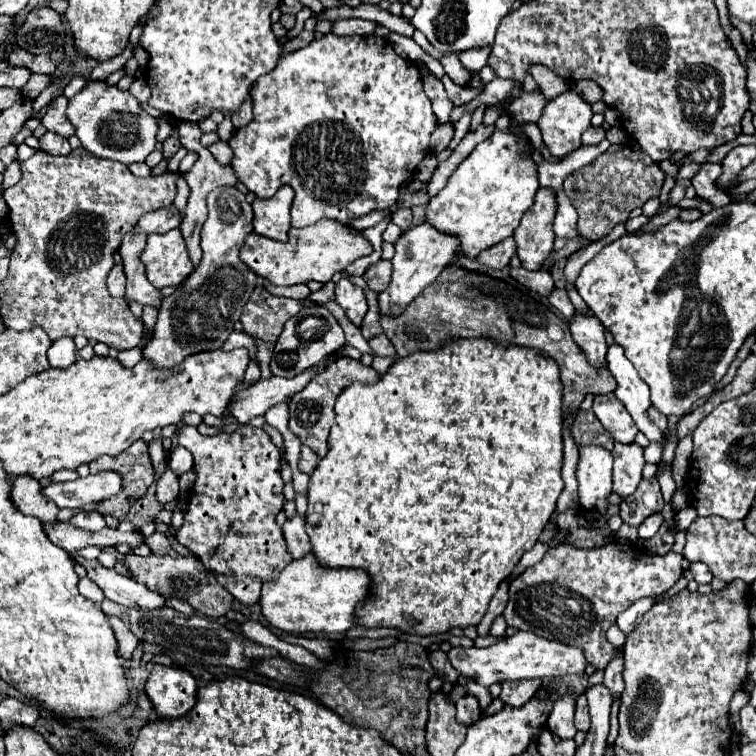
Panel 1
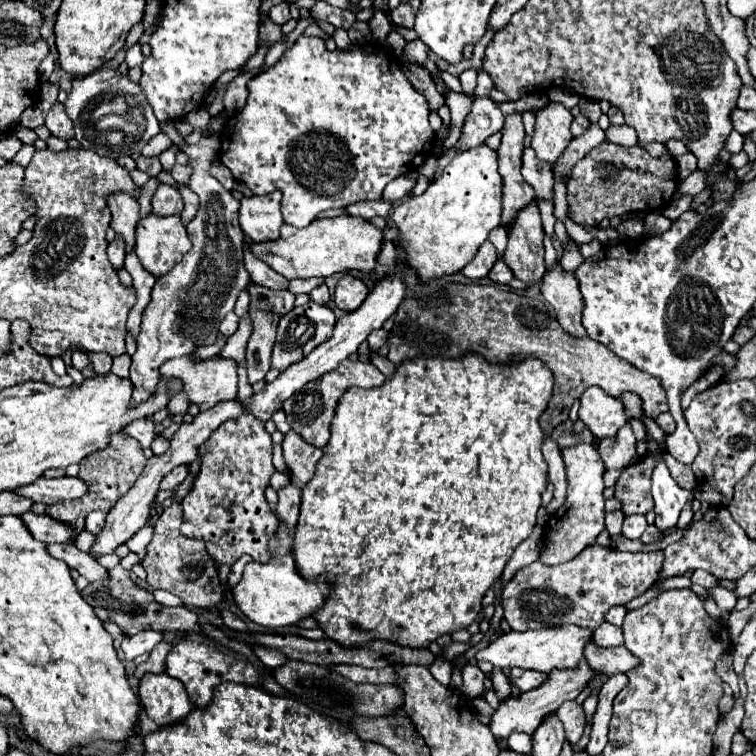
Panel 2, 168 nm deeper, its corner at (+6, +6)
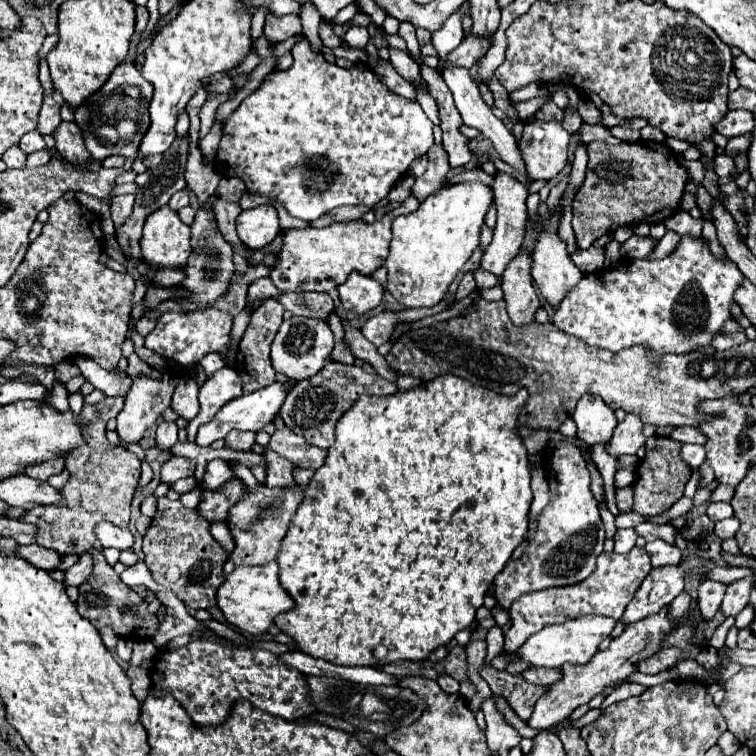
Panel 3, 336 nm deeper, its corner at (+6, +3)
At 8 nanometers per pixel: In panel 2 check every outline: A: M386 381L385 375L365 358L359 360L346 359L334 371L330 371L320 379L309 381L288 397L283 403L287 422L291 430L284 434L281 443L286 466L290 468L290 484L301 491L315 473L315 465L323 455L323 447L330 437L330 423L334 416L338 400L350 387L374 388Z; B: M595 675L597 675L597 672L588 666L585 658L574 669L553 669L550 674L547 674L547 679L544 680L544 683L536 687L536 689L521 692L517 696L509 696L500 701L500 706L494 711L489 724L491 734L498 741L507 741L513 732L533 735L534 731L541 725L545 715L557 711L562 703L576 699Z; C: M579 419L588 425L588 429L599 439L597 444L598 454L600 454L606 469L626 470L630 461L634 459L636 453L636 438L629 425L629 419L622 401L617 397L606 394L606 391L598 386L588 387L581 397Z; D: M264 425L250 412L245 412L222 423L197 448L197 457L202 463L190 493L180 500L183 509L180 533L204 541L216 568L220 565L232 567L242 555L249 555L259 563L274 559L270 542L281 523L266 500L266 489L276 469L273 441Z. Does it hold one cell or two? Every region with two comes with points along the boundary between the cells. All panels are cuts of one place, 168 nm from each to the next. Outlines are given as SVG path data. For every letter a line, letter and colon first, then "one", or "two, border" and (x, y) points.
A: two, border (291, 430), (297, 432), (311, 444), (322, 448)
B: one
C: two, border (628, 423), (613, 436), (605, 436), (599, 440)
D: one

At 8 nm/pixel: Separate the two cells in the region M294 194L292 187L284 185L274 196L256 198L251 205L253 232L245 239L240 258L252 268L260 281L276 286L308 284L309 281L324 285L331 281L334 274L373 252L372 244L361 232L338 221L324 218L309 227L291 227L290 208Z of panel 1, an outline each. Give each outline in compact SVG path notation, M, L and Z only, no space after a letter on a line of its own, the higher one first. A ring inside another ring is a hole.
M284 185L269 199L256 198L251 205L253 232L274 241L288 240L291 228L290 208L294 194L292 187Z
M324 218L309 227L291 227L289 239L285 242L274 241L252 232L240 249L240 258L252 268L260 281L265 280L276 286L308 284L309 281L324 285L331 281L334 274L372 252L372 244L361 232L338 221Z

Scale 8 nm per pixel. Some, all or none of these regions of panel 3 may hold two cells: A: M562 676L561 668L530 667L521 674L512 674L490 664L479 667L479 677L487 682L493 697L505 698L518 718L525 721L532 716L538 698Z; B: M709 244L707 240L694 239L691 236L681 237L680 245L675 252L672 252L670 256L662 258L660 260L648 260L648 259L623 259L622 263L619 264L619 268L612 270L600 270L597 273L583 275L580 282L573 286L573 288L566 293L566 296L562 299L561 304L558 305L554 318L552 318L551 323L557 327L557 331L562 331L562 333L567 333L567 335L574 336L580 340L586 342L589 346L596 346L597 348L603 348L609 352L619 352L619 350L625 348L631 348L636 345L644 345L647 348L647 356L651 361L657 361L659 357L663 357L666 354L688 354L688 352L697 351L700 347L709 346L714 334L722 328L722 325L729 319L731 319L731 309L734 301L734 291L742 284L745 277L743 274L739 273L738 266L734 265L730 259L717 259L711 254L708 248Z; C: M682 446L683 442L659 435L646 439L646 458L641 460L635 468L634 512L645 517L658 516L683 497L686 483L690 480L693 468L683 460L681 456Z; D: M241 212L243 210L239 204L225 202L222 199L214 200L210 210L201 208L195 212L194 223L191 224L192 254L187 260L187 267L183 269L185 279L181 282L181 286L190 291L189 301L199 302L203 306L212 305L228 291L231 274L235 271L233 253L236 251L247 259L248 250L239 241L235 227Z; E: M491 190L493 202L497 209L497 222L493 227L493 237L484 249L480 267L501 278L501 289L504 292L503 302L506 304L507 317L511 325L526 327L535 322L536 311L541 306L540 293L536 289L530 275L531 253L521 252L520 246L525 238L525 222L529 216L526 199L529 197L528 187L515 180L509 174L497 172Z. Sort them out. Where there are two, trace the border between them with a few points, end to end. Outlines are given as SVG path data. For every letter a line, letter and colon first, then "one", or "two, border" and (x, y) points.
A: two, border (522, 673), (521, 675), (530, 683), (546, 685), (548, 687)
B: one
C: one
D: two, border (211, 209), (217, 229), (235, 250)
E: two, border (521, 252), (507, 265), (501, 277)

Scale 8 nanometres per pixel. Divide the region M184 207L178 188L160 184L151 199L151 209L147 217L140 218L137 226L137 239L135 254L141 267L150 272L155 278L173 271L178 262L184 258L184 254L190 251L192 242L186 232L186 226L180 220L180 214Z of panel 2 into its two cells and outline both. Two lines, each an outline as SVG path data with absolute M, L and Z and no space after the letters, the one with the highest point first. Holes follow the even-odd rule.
M160 184L152 196L149 214L157 218L165 218L169 215L179 215L183 207L184 202L182 202L178 188Z
M147 214L147 217L140 218L134 252L141 267L155 278L161 278L162 275L167 275L169 271L173 271L191 247L192 242L187 235L186 226L180 220L180 214L169 215L165 218L157 218L154 215Z

